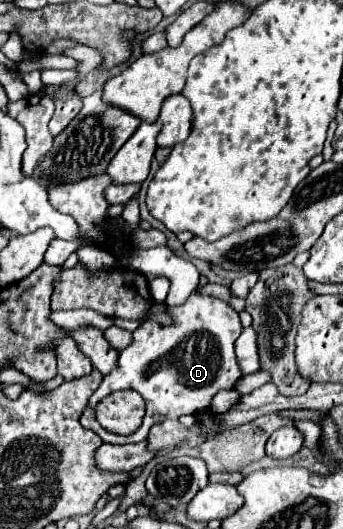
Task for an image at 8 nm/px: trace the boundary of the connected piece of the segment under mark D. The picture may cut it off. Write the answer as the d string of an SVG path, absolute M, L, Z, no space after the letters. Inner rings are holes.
M193 293L187 303L169 307L169 313L173 315L175 325L161 327L153 321L143 321L143 325L133 331L133 343L119 351L119 365L103 377L101 387L91 395L81 419L87 429L95 431L103 439L103 443L137 443L147 439L151 425L161 419L203 413L211 407L211 399L219 391L233 389L241 377L241 369L235 357L235 341L243 327L239 323L239 313L231 309L227 301L203 293ZM121 389L133 389L141 393L147 403L141 427L129 437L107 433L95 421L95 405L103 397Z

